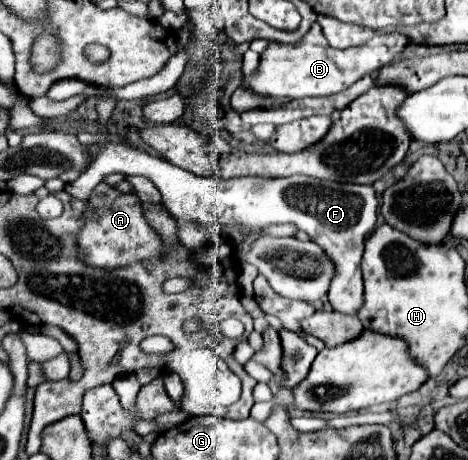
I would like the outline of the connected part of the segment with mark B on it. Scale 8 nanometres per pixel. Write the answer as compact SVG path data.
M318 22L312 24L312 28L304 34L304 38L298 44L276 44L272 42L262 54L258 68L242 78L242 86L250 88L258 96L268 98L306 98L306 96L330 96L336 92L346 90L356 80L360 80L364 74L372 74L374 70L380 70L384 64L390 64L408 44L406 36L398 32L390 32L384 36L374 36L370 42L352 46L348 50L336 50L328 44L328 40L322 34L322 28Z

